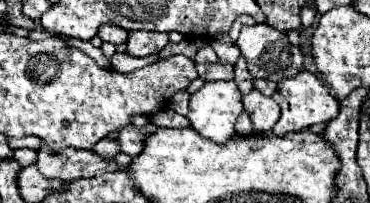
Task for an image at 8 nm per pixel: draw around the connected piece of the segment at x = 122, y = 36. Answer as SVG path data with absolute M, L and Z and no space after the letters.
M103 26L103 30L99 30L97 34L103 42L111 42L115 46L119 44L125 44L127 38L129 38L129 32L123 30L123 28L117 28L117 26Z

